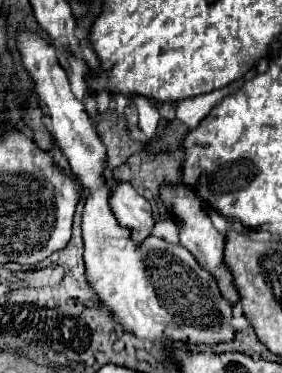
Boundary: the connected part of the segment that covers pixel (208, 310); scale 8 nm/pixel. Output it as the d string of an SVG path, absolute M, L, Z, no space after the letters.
M21 30L17 36L17 50L25 70L35 82L35 92L49 114L49 130L87 192L83 210L85 266L87 282L93 286L99 300L111 310L113 318L137 338L171 338L187 344L217 344L233 340L233 310L227 300L223 300L215 278L197 264L193 254L183 246L169 244L155 236L149 236L141 246L135 246L131 230L119 226L109 208L111 190L105 178L105 146L83 104L73 96L67 74L57 62L55 48L35 32Z

